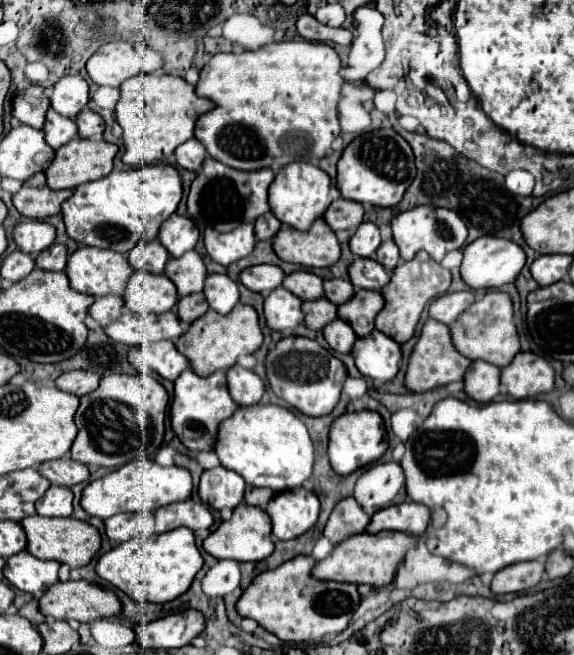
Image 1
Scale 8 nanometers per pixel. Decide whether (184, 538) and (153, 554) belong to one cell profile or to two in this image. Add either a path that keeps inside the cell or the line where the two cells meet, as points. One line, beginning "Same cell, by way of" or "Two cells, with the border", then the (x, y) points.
Same cell, by way of (169, 545)

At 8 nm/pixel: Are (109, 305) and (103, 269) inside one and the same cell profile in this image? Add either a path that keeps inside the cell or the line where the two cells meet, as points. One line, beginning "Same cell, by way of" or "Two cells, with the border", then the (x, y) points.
Two cells, with the border (95, 298), (105, 297), (106, 295), (115, 295), (118, 297), (122, 297)

